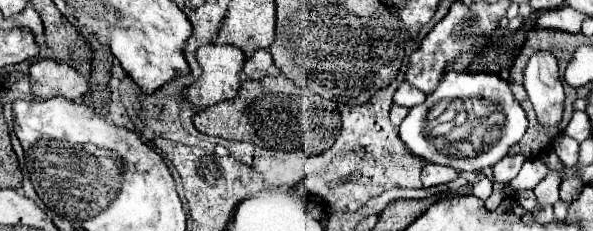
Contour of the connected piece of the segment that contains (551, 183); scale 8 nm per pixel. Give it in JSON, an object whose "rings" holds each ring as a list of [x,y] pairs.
{"rings":[[[552,149],[544,151],[540,155],[540,159],[544,159],[548,163],[550,173],[546,175],[546,179],[542,183],[538,183],[534,187],[534,195],[536,195],[538,203],[550,203],[550,205],[554,205],[558,201],[558,187],[562,183],[562,169],[564,169],[564,165],[560,163],[558,155]]]}

